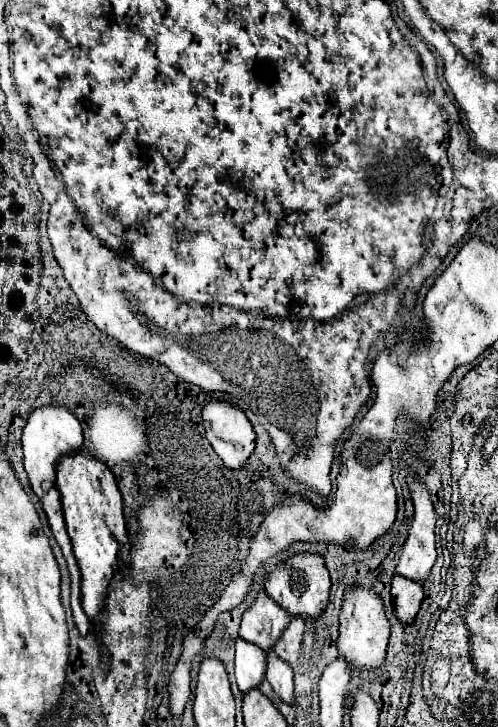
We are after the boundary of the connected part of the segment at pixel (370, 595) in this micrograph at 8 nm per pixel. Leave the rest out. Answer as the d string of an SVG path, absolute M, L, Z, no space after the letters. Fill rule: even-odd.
M352 588L344 596L340 614L340 636L338 636L338 658L342 658L352 670L378 670L386 658L386 646L390 636L390 624L384 614L382 600L368 588Z

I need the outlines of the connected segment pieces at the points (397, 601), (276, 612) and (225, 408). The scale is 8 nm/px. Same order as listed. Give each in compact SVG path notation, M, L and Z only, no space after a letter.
M402 576L392 578L392 600L394 600L394 616L400 624L412 624L420 604L422 604L422 586L412 584L412 580L404 580Z
M260 590L258 600L242 616L240 638L256 644L264 652L270 652L288 624L290 616L264 590Z
M210 402L202 410L206 438L226 468L240 470L254 452L254 430L246 414L228 402Z

